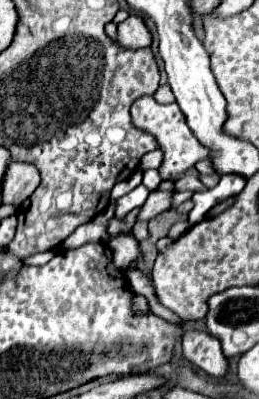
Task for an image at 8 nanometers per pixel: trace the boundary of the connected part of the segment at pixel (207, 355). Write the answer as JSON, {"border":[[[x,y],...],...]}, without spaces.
{"border":[[[187,327],[187,335],[181,347],[183,347],[183,355],[197,367],[205,369],[209,375],[215,377],[225,375],[227,359],[221,353],[221,343],[215,337],[209,337],[207,333]]]}

